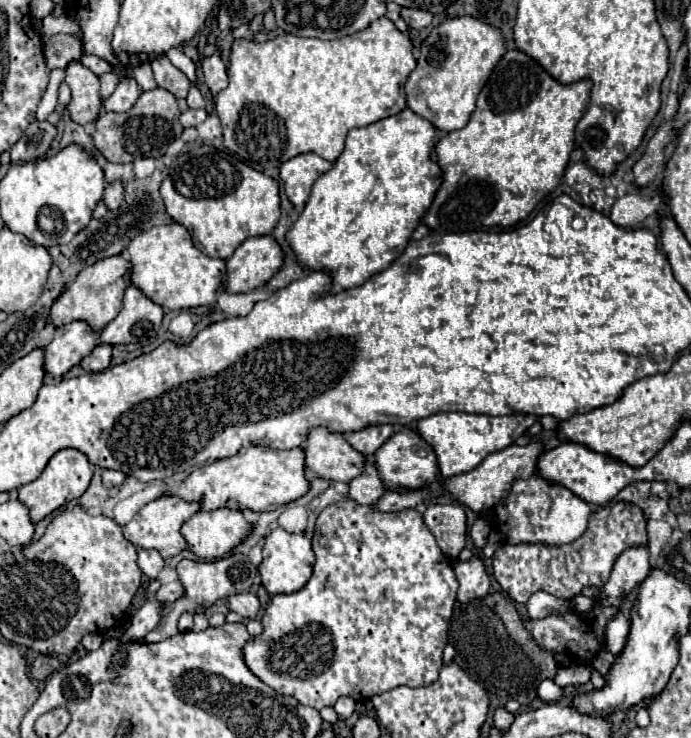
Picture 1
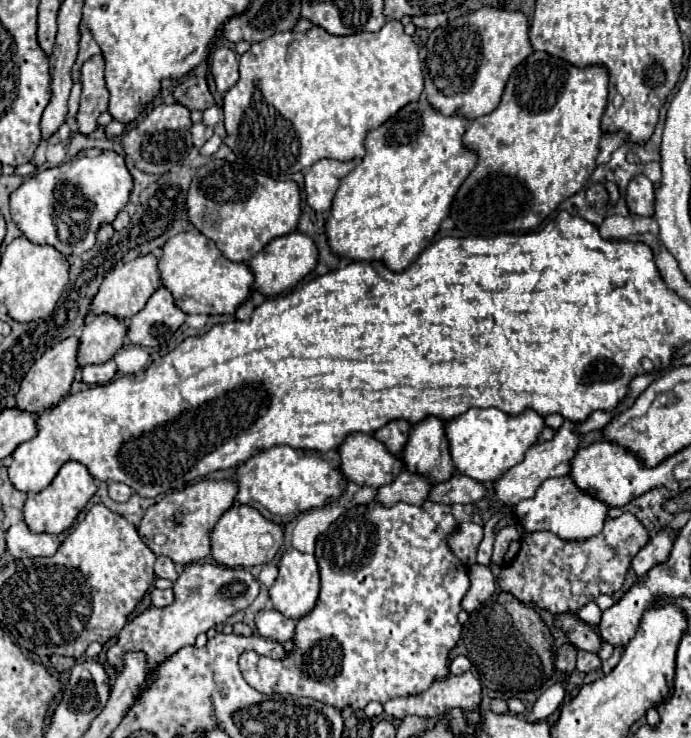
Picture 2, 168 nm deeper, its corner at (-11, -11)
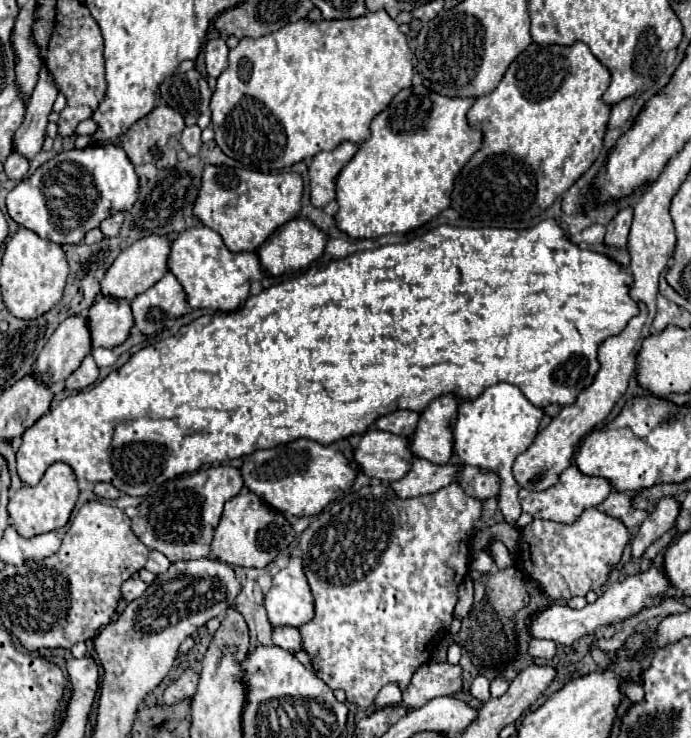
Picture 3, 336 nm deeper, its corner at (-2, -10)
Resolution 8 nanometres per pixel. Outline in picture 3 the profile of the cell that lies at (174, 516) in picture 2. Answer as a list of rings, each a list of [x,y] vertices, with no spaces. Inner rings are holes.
[[[211,466],[195,474],[183,474],[145,496],[145,500],[139,504],[139,514],[133,518],[133,530],[149,550],[163,552],[171,562],[205,558],[211,552],[211,540],[221,520],[223,504],[231,500],[233,496],[237,496],[241,490],[243,490],[243,476],[239,468],[233,468],[233,466]]]

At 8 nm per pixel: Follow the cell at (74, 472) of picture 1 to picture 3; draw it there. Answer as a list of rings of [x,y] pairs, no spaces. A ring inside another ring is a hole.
[[[55,462],[47,468],[45,476],[41,478],[41,482],[37,486],[21,486],[13,494],[13,498],[9,500],[7,512],[11,516],[13,528],[23,538],[33,538],[33,536],[39,536],[43,532],[63,528],[69,522],[69,516],[71,516],[71,510],[75,508],[77,496],[79,496],[77,480],[75,480],[71,466],[67,466],[63,462]]]

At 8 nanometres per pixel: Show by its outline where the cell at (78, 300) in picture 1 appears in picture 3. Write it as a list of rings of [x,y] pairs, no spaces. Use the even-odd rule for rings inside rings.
[[[151,234],[147,238],[141,238],[139,242],[135,242],[127,250],[123,250],[123,254],[119,254],[119,258],[115,258],[115,262],[111,264],[111,268],[107,270],[107,274],[103,278],[101,294],[113,296],[113,298],[133,300],[137,294],[149,290],[155,282],[159,282],[167,274],[167,270],[169,270],[167,268],[169,252],[171,252],[171,240],[169,240],[169,236]]]

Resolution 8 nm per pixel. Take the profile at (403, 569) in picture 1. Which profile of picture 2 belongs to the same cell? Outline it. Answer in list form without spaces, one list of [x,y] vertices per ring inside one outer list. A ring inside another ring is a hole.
[[[368,503],[368,505],[360,505],[360,507],[352,507],[346,513],[342,513],[316,541],[316,561],[320,567],[320,597],[316,601],[316,607],[300,617],[296,621],[296,631],[294,631],[294,649],[284,657],[284,659],[270,659],[264,655],[258,655],[254,651],[246,651],[240,655],[240,671],[246,679],[248,685],[252,685],[254,689],[258,689],[260,693],[282,693],[282,695],[296,695],[296,697],[310,697],[316,699],[324,705],[334,707],[336,711],[344,711],[346,707],[352,709],[364,709],[370,701],[378,701],[378,703],[386,703],[388,699],[394,697],[406,697],[406,695],[420,695],[424,693],[434,681],[444,681],[450,675],[450,651],[456,647],[458,639],[460,639],[460,623],[458,623],[458,613],[462,611],[462,599],[468,593],[470,581],[468,581],[468,571],[466,567],[460,563],[460,559],[456,559],[456,555],[452,555],[452,551],[448,551],[448,535],[456,531],[456,519],[450,515],[450,507],[448,505],[438,505],[438,503],[424,503],[422,507],[414,507],[408,503],[396,503],[390,509],[380,507],[378,503]]]

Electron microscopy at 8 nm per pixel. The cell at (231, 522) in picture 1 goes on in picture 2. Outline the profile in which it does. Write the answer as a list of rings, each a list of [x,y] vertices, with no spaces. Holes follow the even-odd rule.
[[[238,505],[230,507],[214,525],[210,531],[210,547],[212,547],[212,559],[222,565],[222,567],[252,567],[252,565],[262,565],[274,559],[276,551],[282,545],[282,527],[264,519],[254,507],[248,505]],[[270,533],[274,537],[274,545],[270,549],[262,549],[258,545],[260,535]]]

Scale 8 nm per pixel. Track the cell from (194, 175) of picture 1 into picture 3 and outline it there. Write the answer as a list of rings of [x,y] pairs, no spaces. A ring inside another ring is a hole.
[[[205,166],[195,216],[219,232],[231,252],[257,250],[279,226],[299,216],[303,196],[303,178],[297,172],[261,174],[245,168]]]

